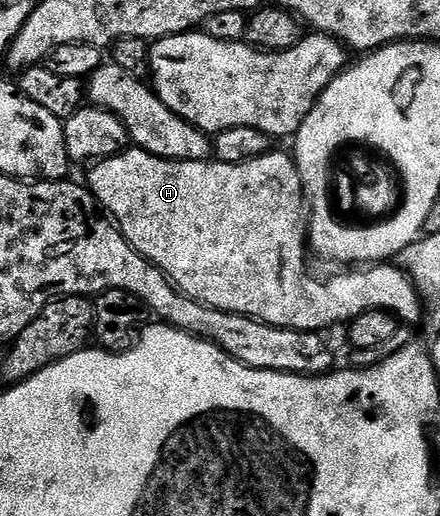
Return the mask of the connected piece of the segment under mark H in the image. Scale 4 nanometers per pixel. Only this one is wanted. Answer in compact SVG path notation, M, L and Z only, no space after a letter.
M130 148L114 158L103 158L92 167L89 174L88 189L93 191L100 209L106 215L112 216L119 223L121 235L128 240L136 250L145 257L153 266L160 268L169 277L169 281L187 295L191 300L207 304L211 308L219 308L223 312L242 314L248 318L255 318L258 322L266 322L269 326L278 326L284 330L311 330L314 332L325 332L328 326L336 322L348 324L354 318L358 318L368 310L388 310L396 314L402 323L420 323L423 318L423 303L421 296L413 287L413 281L409 275L396 264L373 264L368 268L353 268L350 274L337 274L326 282L320 282L317 278L309 275L309 262L305 259L307 254L307 199L305 189L301 186L301 174L297 170L296 161L285 154L270 152L259 156L255 160L247 160L239 164L223 164L216 160L204 162L168 162L154 154L148 154L145 150Z

